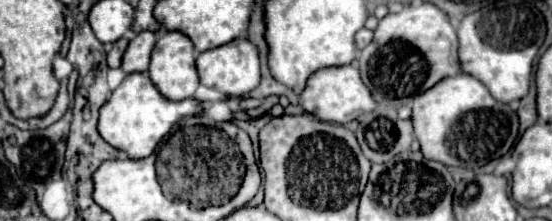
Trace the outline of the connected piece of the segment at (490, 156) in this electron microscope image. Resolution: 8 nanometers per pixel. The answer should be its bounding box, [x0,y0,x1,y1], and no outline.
[411,73,519,169]

